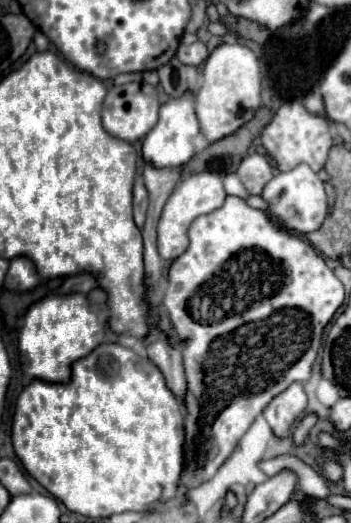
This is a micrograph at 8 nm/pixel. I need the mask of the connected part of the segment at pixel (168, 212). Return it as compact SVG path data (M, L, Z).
M193 173L193 175L185 177L175 187L175 191L169 195L169 199L163 207L163 213L159 217L159 223L157 223L157 249L159 249L159 255L163 259L169 259L169 261L179 257L187 249L187 229L189 229L189 225L199 215L205 215L205 213L211 213L211 211L219 209L223 205L225 197L227 197L227 193L223 189L221 175L217 175L217 173Z

